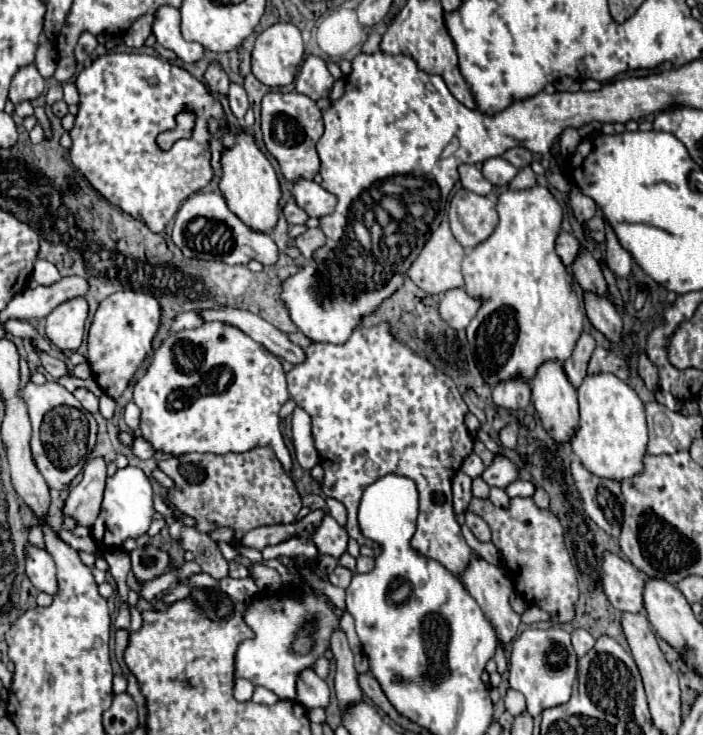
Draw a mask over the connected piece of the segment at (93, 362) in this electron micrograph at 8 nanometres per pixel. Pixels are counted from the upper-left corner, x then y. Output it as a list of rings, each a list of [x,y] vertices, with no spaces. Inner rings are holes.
[[[118,291],[100,301],[88,331],[88,363],[100,389],[118,399],[132,381],[138,367],[152,349],[152,339],[160,329],[160,303],[146,293]]]

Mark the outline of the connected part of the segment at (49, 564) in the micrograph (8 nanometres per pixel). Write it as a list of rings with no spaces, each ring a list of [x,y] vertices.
[[[28,545],[26,549],[26,575],[38,591],[54,595],[58,589],[56,567],[48,551]]]

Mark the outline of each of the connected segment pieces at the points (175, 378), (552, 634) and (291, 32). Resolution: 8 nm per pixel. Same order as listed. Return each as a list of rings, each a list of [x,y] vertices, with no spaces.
[[[208,321],[192,331],[172,333],[154,353],[146,375],[134,385],[134,403],[140,407],[140,433],[156,451],[166,453],[244,453],[258,445],[272,447],[284,471],[292,473],[292,457],[280,431],[280,407],[290,399],[286,373],[276,355],[250,339],[234,325]]]
[[[562,627],[526,629],[512,643],[510,657],[510,687],[526,697],[528,713],[540,715],[544,709],[562,705],[570,699],[576,681],[576,653],[570,643],[570,633]]]
[[[276,23],[262,31],[252,49],[252,73],[258,81],[268,87],[284,87],[294,81],[298,65],[304,59],[304,43],[300,37],[300,29],[292,23]]]

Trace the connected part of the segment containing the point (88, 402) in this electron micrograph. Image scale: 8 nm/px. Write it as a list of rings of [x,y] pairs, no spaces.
[[[76,389],[74,391],[74,397],[82,403],[82,407],[90,413],[96,413],[98,411],[98,397],[94,393],[90,393],[88,389]]]

